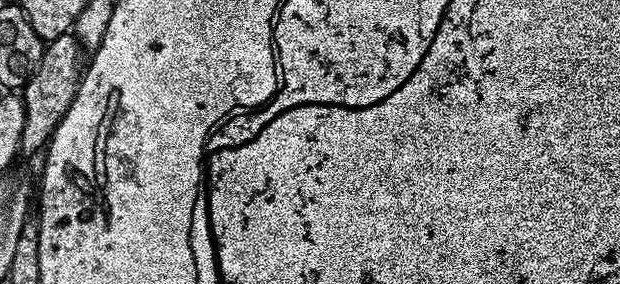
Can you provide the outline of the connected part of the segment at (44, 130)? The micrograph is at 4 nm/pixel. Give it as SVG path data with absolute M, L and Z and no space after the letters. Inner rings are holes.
M71 32L50 39L44 45L41 64L37 64L33 76L21 91L25 108L25 128L21 128L19 149L24 155L35 154L39 149L40 153L55 135L55 129L63 119L63 114L69 112L69 104L73 104L81 77L78 53L80 54L80 51L77 49L74 33Z

